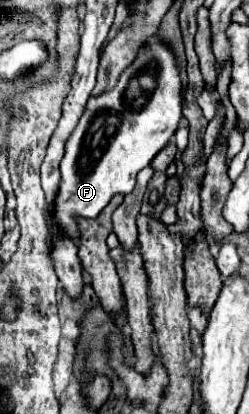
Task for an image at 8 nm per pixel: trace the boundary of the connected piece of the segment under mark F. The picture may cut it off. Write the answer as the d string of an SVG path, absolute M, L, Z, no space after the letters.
M151 41L151 43L147 45L147 51L141 51L141 53L137 55L137 59L123 71L123 75L119 77L119 83L115 85L115 89L111 89L111 91L107 91L107 93L103 93L103 95L99 95L99 97L89 97L87 109L85 109L79 125L75 127L75 133L71 135L71 139L69 139L67 145L65 145L65 157L63 157L63 161L61 161L61 187L59 187L59 195L57 195L57 199L55 199L55 209L53 209L53 215L55 215L57 225L59 225L69 237L75 239L79 233L77 233L77 225L75 225L73 217L97 217L97 215L101 213L101 209L111 201L111 197L113 197L115 193L123 193L123 195L125 195L125 193L131 193L133 187L135 187L135 177L137 177L137 173L139 173L143 167L147 167L147 165L151 163L151 159L169 143L169 139L173 137L173 133L175 133L175 129L177 129L177 125L179 125L179 119L181 119L181 79L179 79L179 71L177 71L177 61L175 61L173 53L169 51L169 47L167 47L165 43L161 43L161 41Z

